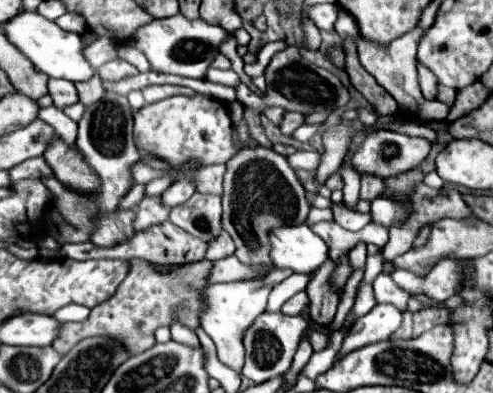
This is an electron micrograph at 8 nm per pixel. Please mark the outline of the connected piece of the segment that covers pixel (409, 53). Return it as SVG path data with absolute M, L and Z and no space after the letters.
M415 27L413 31L405 33L403 37L399 37L397 41L393 41L389 47L379 47L379 45L373 45L369 41L363 41L363 37L359 37L359 45L357 45L357 53L359 53L359 61L361 65L377 79L377 83L381 87L385 87L393 99L399 103L399 109L403 111L401 119L395 117L377 117L379 123L407 123L407 121L413 121L415 117L425 123L425 121L443 121L449 113L449 105L447 103L441 103L441 101L427 101L423 99L421 95L421 89L419 89L419 77L417 77L417 41L425 35L427 29L421 29L421 27Z

